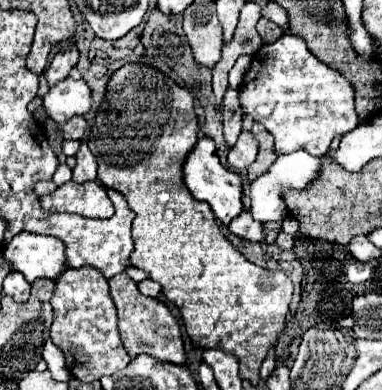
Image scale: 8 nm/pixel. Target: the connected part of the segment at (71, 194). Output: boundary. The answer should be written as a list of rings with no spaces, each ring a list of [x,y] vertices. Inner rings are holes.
[[[66,182],[52,194],[40,196],[40,204],[48,212],[70,212],[86,218],[110,218],[114,206],[106,194],[106,188],[98,182]]]

